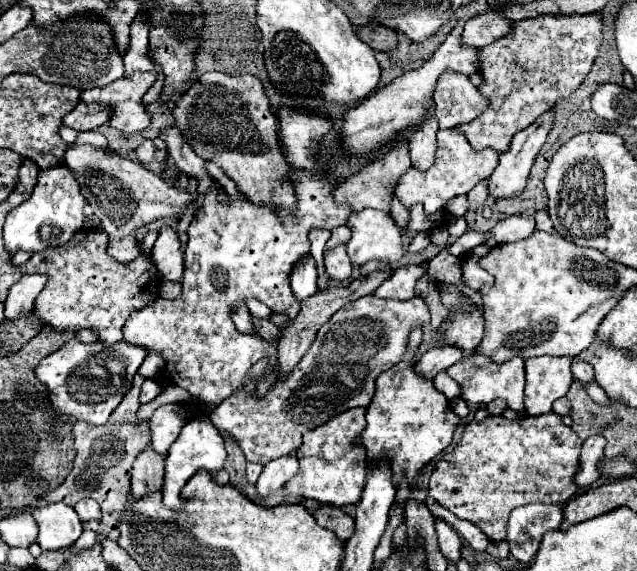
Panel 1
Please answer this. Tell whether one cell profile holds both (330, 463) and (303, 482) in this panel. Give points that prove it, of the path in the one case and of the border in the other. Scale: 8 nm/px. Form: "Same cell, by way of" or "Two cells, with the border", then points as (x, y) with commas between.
Same cell, by way of (321, 481)

